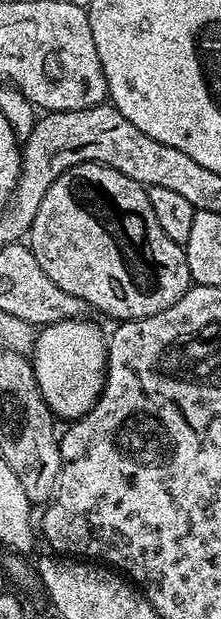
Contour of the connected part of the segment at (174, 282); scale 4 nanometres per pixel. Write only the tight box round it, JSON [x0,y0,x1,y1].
[27,164,191,322]

